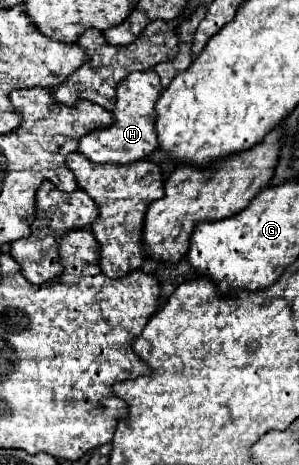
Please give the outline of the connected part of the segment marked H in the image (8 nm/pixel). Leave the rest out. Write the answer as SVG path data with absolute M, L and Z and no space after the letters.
M156 71L130 73L128 79L124 79L122 85L118 85L118 101L114 109L116 121L108 129L98 129L82 137L78 151L94 163L116 163L116 165L128 165L148 157L152 151L158 149L154 133L154 121L156 121L154 105L160 95L162 95L162 83Z

